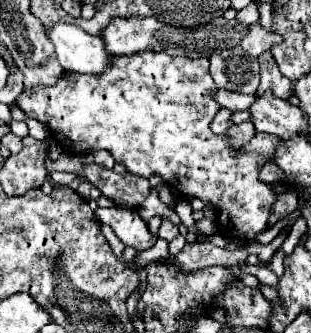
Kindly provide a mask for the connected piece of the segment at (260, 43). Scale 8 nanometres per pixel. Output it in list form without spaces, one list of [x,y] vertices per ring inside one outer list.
[[[252,24],[248,36],[242,38],[240,46],[254,58],[258,58],[260,54],[264,54],[266,50],[272,50],[276,44],[280,44],[282,38],[276,32],[268,32],[264,30],[260,24]]]

